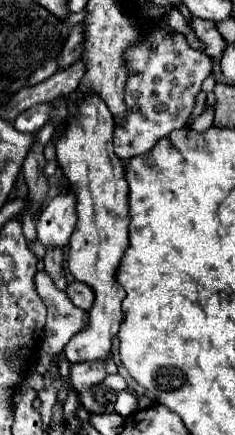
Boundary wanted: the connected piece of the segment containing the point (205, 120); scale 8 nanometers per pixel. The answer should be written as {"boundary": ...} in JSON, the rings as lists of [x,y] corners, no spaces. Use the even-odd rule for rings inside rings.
{"boundary":[[[204,111],[204,113],[192,123],[192,131],[196,131],[196,133],[204,133],[206,129],[212,127],[212,119],[214,119],[214,113],[212,113],[212,111]]]}

